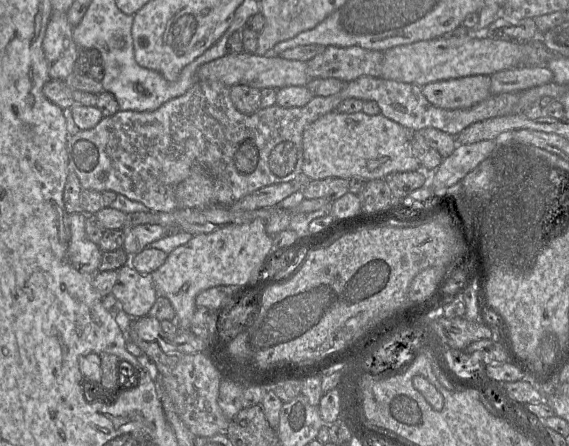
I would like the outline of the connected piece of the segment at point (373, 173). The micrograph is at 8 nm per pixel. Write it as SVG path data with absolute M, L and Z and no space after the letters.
M334 111L308 125L303 132L302 173L310 180L357 177L370 181L384 179L390 173L419 169L419 161L410 152L410 131L382 114Z

